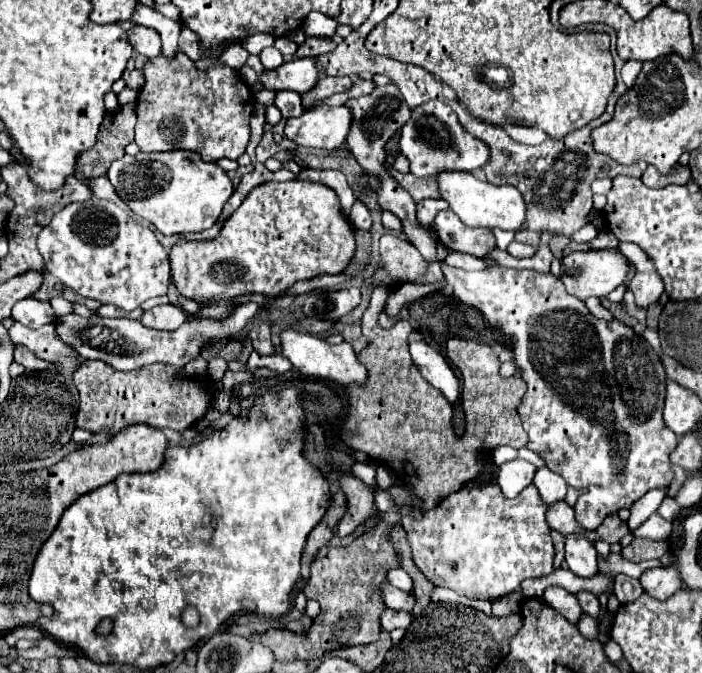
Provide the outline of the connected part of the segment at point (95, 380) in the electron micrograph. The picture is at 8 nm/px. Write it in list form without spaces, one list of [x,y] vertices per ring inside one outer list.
[[[83,361],[83,365],[79,365],[77,373],[73,375],[73,383],[81,397],[79,413],[77,413],[77,427],[91,431],[91,433],[107,433],[107,435],[115,435],[117,431],[121,431],[123,427],[127,427],[131,423],[147,423],[157,429],[171,427],[175,431],[189,429],[195,421],[205,417],[205,413],[213,411],[213,401],[211,401],[211,393],[205,387],[205,383],[203,383],[205,391],[201,391],[199,379],[195,379],[195,377],[175,379],[175,373],[179,373],[179,369],[175,369],[171,365],[163,365],[163,363],[155,363],[155,365],[143,367],[139,371],[123,373],[103,361]]]

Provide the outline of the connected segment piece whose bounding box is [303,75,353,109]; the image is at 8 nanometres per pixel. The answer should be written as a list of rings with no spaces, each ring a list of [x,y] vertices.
[[[323,75],[319,79],[319,83],[311,91],[307,91],[303,95],[303,107],[305,109],[311,109],[315,103],[325,101],[327,97],[331,97],[335,93],[349,91],[351,89],[351,83],[353,83],[351,77],[327,77],[327,75]]]

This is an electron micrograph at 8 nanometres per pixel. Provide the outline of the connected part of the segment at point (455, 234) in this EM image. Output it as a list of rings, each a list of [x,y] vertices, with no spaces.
[[[451,209],[437,213],[433,223],[437,229],[439,241],[451,251],[463,251],[473,257],[485,257],[497,247],[495,235],[491,229],[467,227],[459,221],[459,217]]]

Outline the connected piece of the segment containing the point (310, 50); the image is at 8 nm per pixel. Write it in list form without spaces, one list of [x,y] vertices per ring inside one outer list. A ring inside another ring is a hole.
[[[309,37],[305,39],[303,45],[299,45],[297,49],[297,57],[319,57],[323,53],[329,53],[337,47],[337,43],[333,43],[327,37]]]

